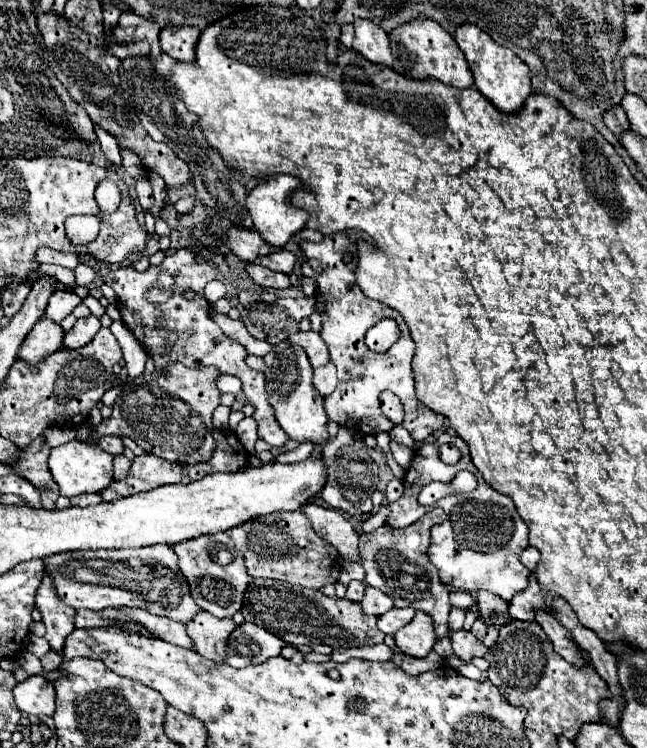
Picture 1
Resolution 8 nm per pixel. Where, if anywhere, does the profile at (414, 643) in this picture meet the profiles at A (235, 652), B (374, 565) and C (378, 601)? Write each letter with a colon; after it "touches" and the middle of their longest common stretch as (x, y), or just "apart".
A: apart
B: touches (431, 621)
C: apart

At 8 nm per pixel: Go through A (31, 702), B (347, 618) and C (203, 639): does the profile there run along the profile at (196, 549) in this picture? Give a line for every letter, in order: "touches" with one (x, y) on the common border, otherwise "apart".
A: apart
B: touches (245, 593)
C: touches (216, 616)

